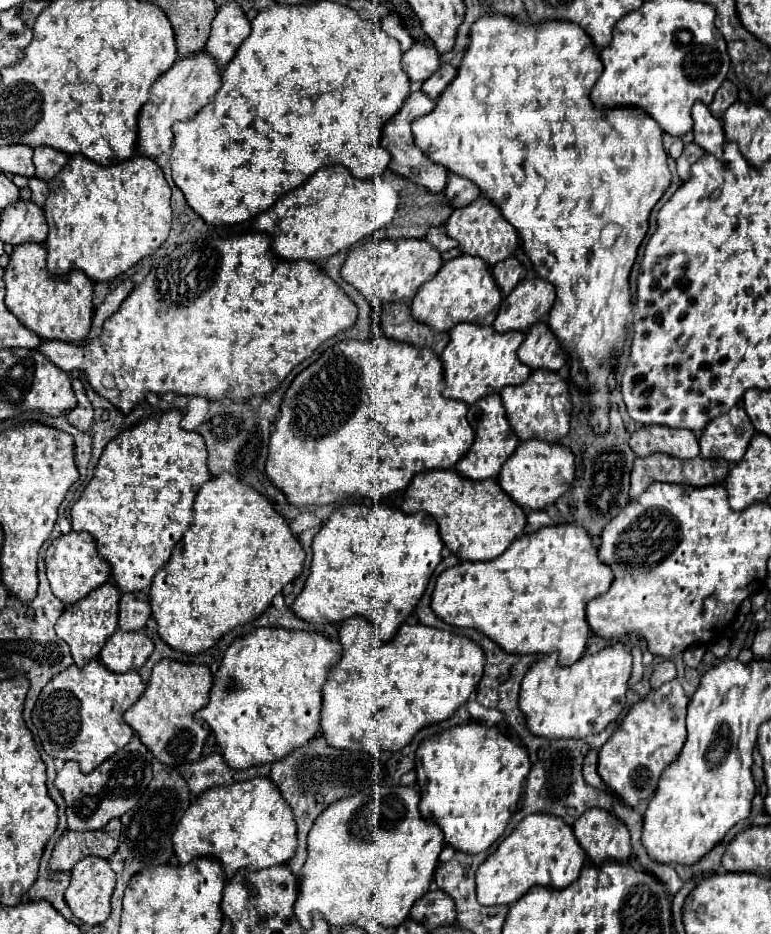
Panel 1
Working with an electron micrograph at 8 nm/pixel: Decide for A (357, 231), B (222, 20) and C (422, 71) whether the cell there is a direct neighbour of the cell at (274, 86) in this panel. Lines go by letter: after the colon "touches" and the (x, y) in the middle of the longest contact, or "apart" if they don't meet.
A: touches (313, 174)
B: touches (238, 46)
C: touches (404, 69)

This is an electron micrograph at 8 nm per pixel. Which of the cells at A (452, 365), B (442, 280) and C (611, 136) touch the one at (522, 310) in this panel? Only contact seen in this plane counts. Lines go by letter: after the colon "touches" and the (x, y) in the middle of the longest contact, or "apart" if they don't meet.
A: touches (506, 331)
B: touches (497, 312)
C: touches (554, 290)

